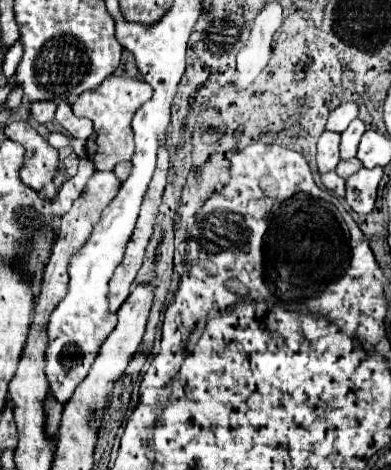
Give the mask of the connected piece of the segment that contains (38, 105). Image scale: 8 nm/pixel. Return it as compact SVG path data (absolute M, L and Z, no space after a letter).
M35 101L31 105L31 115L35 117L37 123L49 123L49 121L53 121L55 109L57 109L57 105L53 101Z

